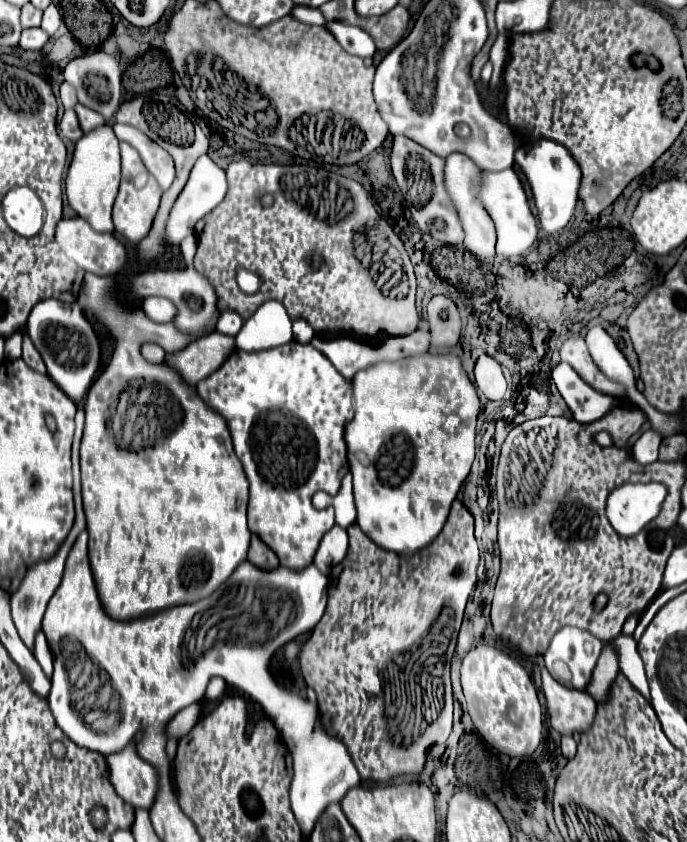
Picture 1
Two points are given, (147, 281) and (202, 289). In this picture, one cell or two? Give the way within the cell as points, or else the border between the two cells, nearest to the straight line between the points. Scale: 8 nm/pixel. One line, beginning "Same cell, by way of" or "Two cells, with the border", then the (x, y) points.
Same cell, by way of (175, 286)

